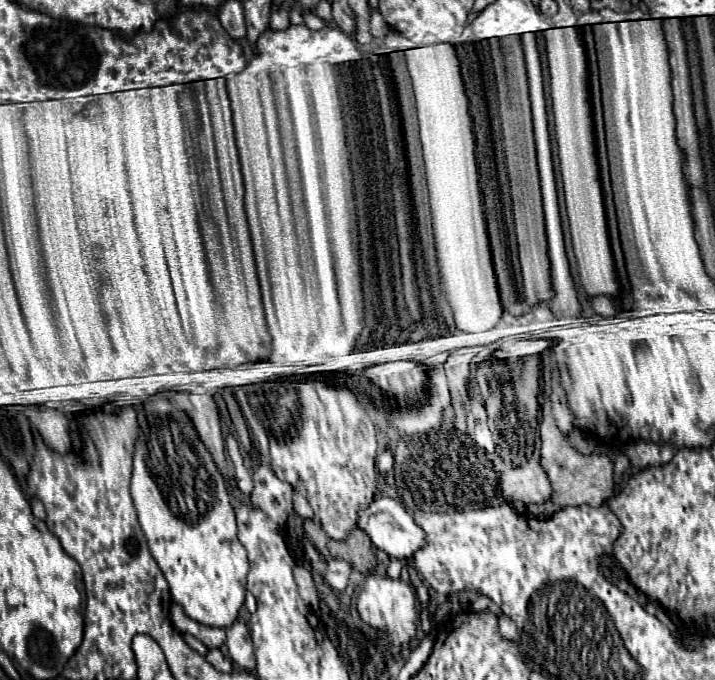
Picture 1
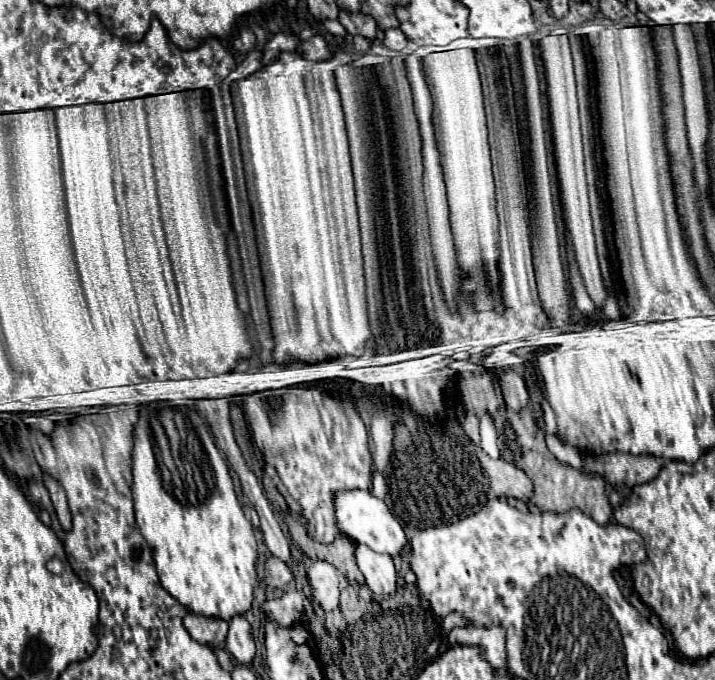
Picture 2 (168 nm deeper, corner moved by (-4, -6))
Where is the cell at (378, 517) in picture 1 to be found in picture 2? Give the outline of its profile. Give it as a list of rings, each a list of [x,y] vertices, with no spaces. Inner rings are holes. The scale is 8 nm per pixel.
[[[343,489],[343,491],[335,493],[333,505],[335,505],[335,527],[341,533],[345,533],[347,537],[351,537],[355,543],[365,543],[373,551],[389,553],[391,557],[395,557],[395,555],[399,555],[403,551],[403,547],[407,543],[403,527],[393,517],[389,507],[381,499],[373,497],[369,491],[363,491],[363,489]]]

